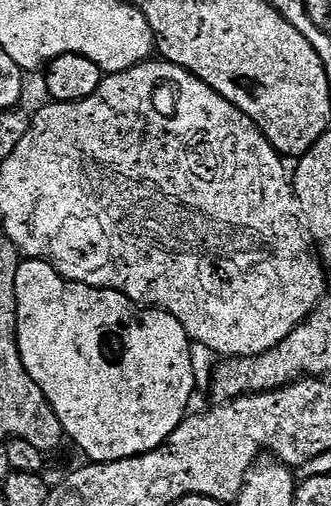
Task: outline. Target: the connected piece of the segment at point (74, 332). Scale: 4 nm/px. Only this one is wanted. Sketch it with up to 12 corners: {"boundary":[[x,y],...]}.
{"boundary":[[16,273],[24,367],[91,462],[159,449],[196,392],[164,309]]}

